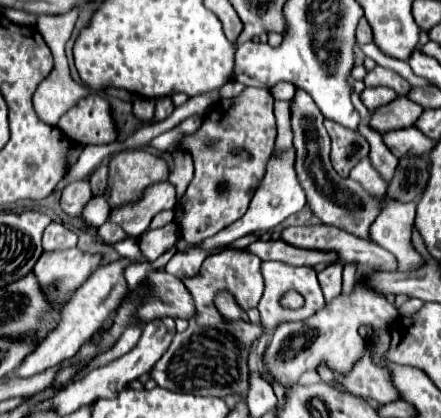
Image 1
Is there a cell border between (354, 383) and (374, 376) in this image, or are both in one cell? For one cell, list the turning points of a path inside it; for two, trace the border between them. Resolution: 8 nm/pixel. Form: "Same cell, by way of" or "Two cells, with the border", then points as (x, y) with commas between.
Same cell, by way of (361, 373)

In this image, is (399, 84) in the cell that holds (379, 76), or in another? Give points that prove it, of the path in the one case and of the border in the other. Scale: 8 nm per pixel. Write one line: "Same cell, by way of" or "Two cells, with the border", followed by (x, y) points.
Same cell, by way of (389, 82)

